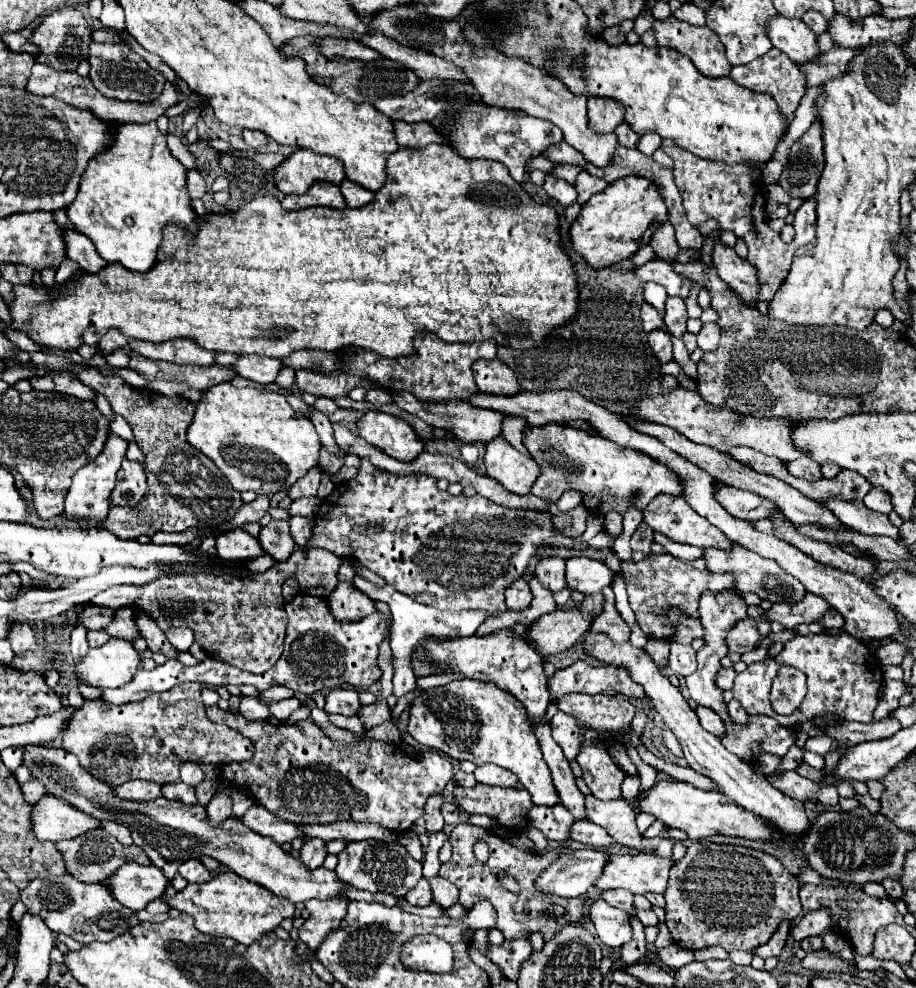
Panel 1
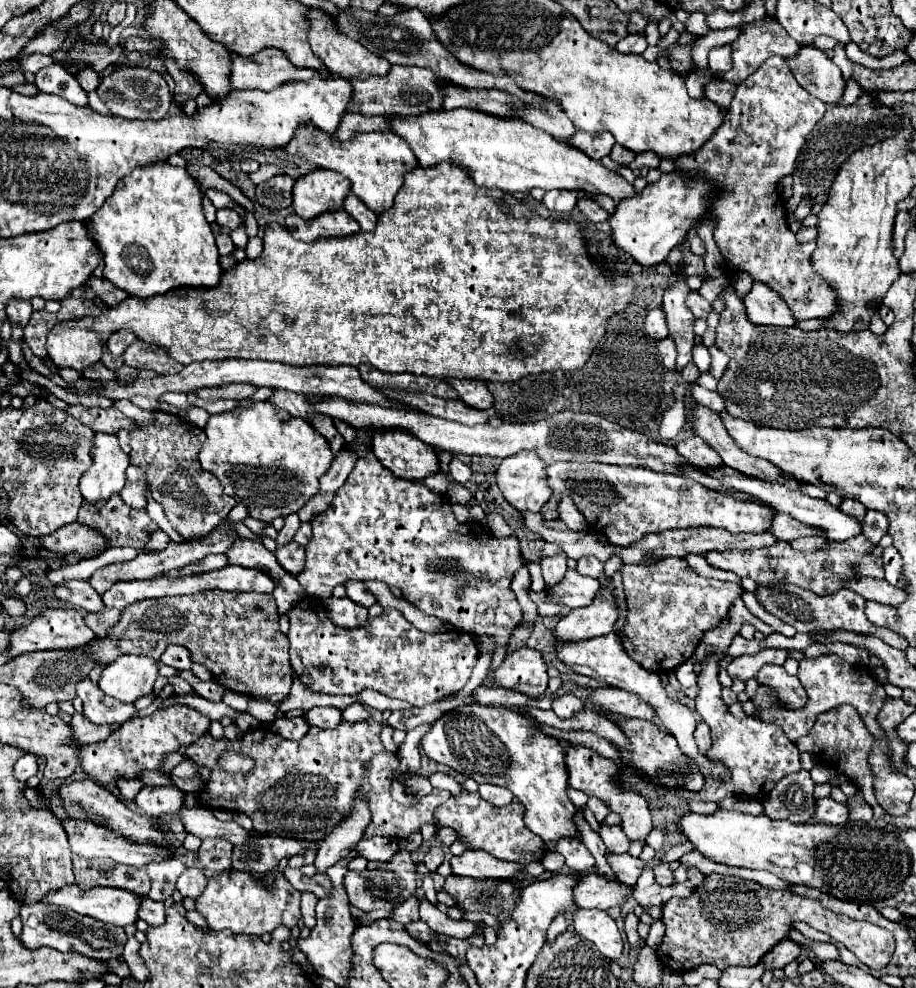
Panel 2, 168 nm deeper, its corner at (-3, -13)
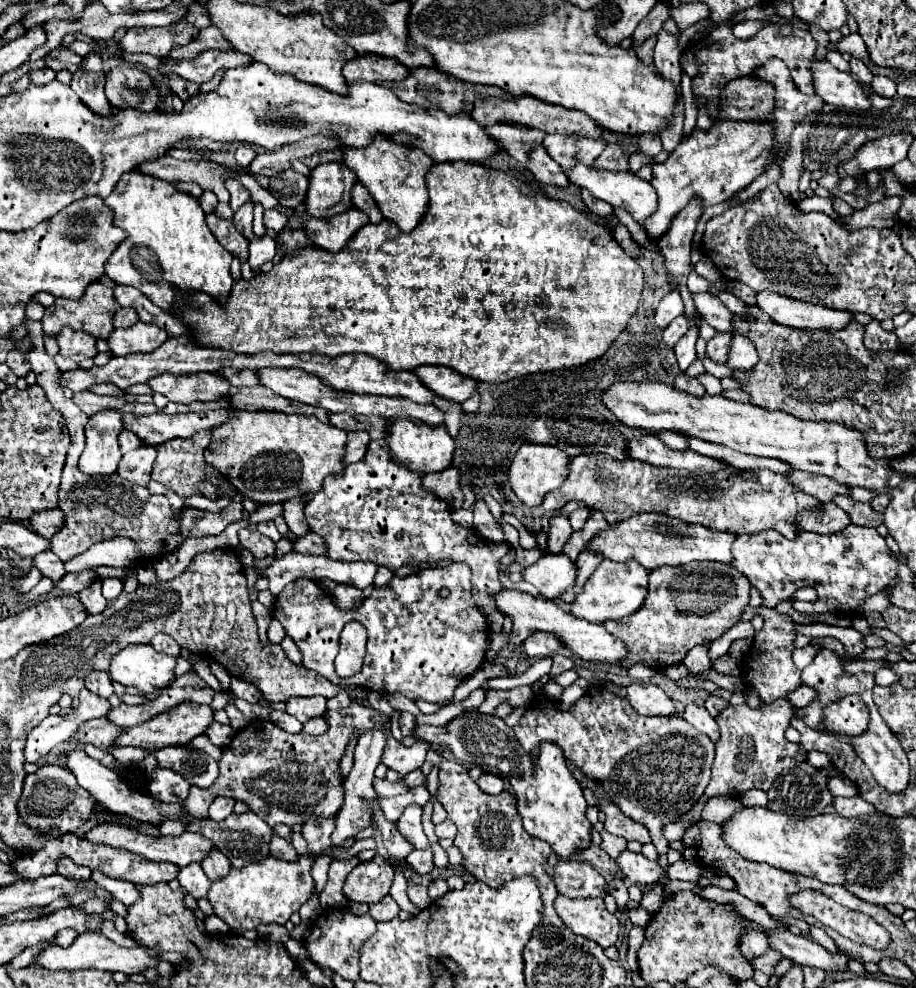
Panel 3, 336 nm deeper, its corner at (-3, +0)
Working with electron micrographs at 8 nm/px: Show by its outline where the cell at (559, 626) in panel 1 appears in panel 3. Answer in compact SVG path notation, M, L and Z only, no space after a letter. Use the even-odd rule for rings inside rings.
M604 558L600 566L594 570L594 574L588 578L584 592L576 598L572 604L572 614L578 618L584 618L594 624L602 624L604 620L618 620L624 616L634 614L640 610L644 598L646 598L646 588L648 588L648 574L650 570L640 566L634 560L628 562L612 562Z

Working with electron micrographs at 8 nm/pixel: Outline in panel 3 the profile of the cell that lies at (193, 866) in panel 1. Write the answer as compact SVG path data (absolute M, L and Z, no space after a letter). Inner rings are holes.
M190 864L190 866L182 868L178 874L178 882L196 900L204 898L210 888L210 880L206 880L206 874L202 872L200 864Z

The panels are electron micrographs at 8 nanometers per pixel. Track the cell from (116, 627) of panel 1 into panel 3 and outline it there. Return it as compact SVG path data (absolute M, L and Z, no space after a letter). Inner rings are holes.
M98 578L98 580L92 582L92 586L84 588L84 590L78 594L78 598L80 598L82 604L84 604L84 608L86 608L90 614L98 614L98 612L102 612L102 610L106 608L106 604L108 604L106 598L102 598L100 588L102 588L102 580Z

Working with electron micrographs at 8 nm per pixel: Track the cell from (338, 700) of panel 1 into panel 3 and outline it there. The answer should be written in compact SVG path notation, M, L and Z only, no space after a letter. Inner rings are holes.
M322 696L290 698L290 700L286 700L286 712L296 716L304 724L304 722L318 718L326 712L326 700L322 700Z

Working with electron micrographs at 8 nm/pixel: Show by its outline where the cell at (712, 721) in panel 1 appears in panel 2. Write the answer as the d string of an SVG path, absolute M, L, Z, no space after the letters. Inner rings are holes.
M700 719L698 725L696 725L694 737L696 737L698 749L702 749L702 753L706 753L706 751L710 749L710 745L712 745L712 739L710 739L710 729L708 729L708 725L706 725L702 719Z

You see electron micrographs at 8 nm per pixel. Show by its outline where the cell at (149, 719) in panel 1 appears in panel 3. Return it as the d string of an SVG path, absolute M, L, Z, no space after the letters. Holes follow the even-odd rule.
M180 704L178 708L172 708L170 712L158 714L152 720L148 720L146 724L134 726L134 728L124 728L122 736L118 736L118 740L112 744L112 748L118 746L138 746L146 752L154 752L158 748L166 748L166 746L186 746L192 738L200 736L206 732L206 728L212 724L212 708L210 706L200 706L200 704Z

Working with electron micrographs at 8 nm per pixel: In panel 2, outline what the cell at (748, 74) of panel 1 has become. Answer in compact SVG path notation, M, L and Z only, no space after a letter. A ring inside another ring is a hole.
M774 55L736 87L724 125L704 145L708 149L674 161L682 179L702 175L712 183L704 219L714 221L714 239L726 259L726 267L730 271L746 271L756 281L770 285L798 321L830 315L834 311L834 293L810 269L815 240L796 243L794 233L788 229L776 185L792 173L806 135L824 113L826 105L800 87L784 57Z

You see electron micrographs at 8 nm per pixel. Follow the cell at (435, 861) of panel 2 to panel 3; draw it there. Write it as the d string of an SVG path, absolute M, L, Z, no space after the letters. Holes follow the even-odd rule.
M412 850L404 858L404 868L410 868L416 874L428 874L434 868L432 850Z

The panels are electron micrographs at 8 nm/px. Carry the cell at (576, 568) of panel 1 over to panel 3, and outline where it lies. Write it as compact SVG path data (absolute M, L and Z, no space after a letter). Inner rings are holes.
M548 554L522 570L522 578L538 588L544 598L556 598L574 586L576 564L564 554Z

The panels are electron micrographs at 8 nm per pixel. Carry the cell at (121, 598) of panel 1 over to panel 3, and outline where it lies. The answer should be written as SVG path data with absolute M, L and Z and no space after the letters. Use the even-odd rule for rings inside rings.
M42 552L34 556L34 566L40 570L42 576L52 578L54 582L58 582L64 576L64 562L60 562L58 556L54 556L54 552Z

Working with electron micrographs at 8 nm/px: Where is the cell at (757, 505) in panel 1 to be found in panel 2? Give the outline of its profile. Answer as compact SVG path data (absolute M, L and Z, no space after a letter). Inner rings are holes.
M774 513L770 523L770 533L782 541L794 541L808 535L822 535L818 533L818 529L810 529L810 525L802 525L800 521L796 521L786 513Z

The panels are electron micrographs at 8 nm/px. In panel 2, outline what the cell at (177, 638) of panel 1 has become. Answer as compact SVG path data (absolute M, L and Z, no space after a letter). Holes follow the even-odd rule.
M168 645L168 649L162 653L160 663L170 665L174 669L190 669L192 667L192 659L186 647L180 645Z

